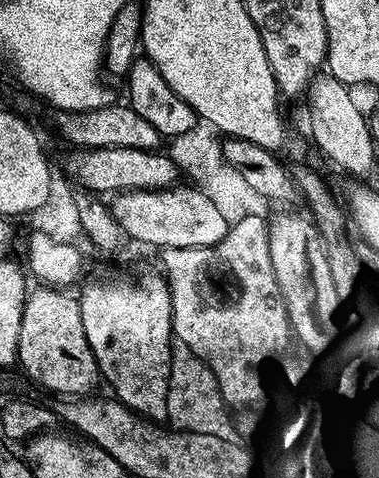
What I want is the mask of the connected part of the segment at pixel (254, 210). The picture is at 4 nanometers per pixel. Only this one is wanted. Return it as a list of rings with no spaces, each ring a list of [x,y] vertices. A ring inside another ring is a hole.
[[[198,123],[189,131],[172,138],[170,145],[171,159],[184,174],[189,173],[193,177],[192,182],[213,201],[229,227],[245,217],[265,217],[268,214],[269,201],[262,198],[257,189],[250,187],[249,181],[239,170],[233,169],[224,160],[222,140],[210,124]]]

